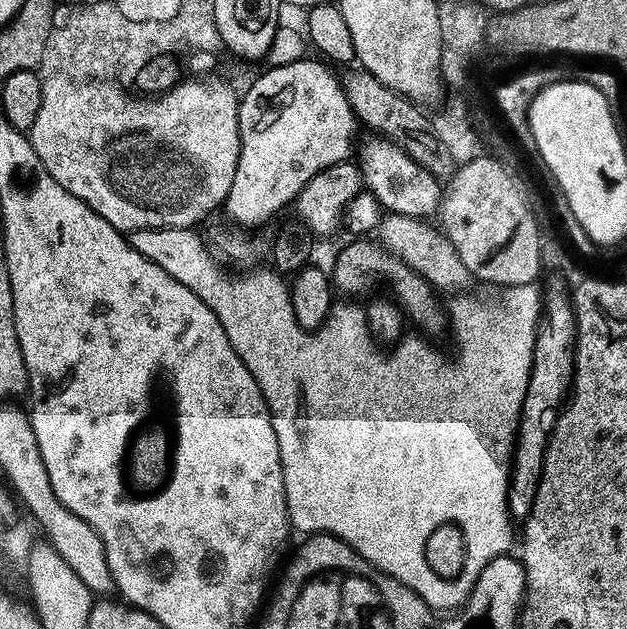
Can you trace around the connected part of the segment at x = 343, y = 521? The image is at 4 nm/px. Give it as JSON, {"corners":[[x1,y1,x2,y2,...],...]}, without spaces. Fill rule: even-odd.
{"corners":[[154,227,144,231,132,231,129,235,131,247,145,257,149,257,165,273,169,273,181,285,188,287,221,321,233,349,241,357,241,361,253,373,261,393,267,398,267,408,273,421,273,429,277,433,277,445,281,453,281,469,287,494,287,518,290,526,303,533,322,533,336,535,351,546,361,557,370,561,372,567,377,567,384,573,393,576,417,592,427,602,427,606,436,612,451,613,454,607,468,602,471,590,475,587,477,577,493,561,493,557,508,554,511,548,511,525,513,518,507,507,507,490,511,484,511,456,515,449,515,432,519,430,519,414,525,401,525,393,531,376,531,362,535,352,535,333,541,314,541,291,538,286,504,287,496,299,478,299,475,295,459,293,455,300,449,303,449,331,455,338,456,359,446,359,435,347,430,347,418,334,408,334,394,344,392,355,382,355,380,348,372,339,367,328,367,313,355,301,336,302,327,314,327,319,316,331,305,331,295,323,295,314,291,312,290,294,283,293,279,299,279,290,284,290,285,283,274,270,251,271,248,275,226,275,217,262,216,256,209,250,208,244,199,237,198,230,190,227],[279,307,279,315,283,318,283,327,287,331,255,331,266,319,275,315],[487,411,495,411,495,419,487,415],[431,559,459,559,459,572,446,579,437,568,431,564]]}

